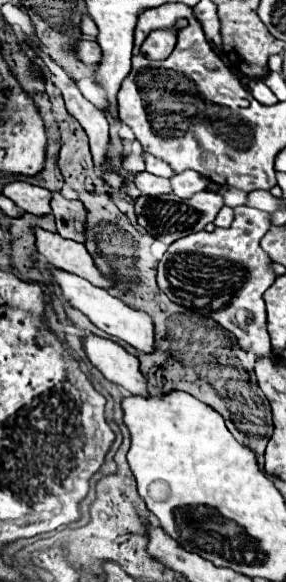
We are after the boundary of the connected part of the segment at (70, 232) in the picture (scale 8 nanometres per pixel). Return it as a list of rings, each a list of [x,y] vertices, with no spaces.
[[[53,191],[51,213],[57,221],[57,233],[65,239],[85,241],[85,207],[81,201],[71,201],[63,197],[59,191]]]

